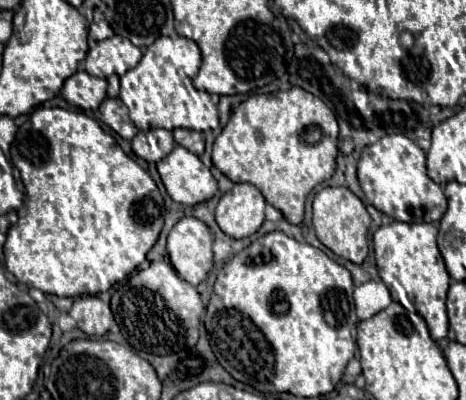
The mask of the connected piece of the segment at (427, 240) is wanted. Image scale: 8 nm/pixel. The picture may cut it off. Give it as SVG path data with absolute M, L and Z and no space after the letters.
M392 222L390 226L380 226L374 232L374 254L379 276L389 288L393 300L408 311L416 311L428 324L430 336L434 340L446 338L449 320L446 316L446 292L450 286L450 276L446 272L442 254L436 246L438 228L427 222Z

